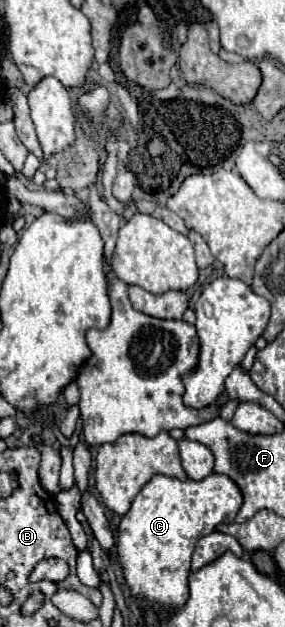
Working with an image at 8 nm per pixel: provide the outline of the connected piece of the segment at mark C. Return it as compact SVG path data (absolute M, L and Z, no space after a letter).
M211 473L201 481L153 475L119 523L117 553L131 593L143 601L179 609L187 601L187 577L197 541L219 523L233 523L241 503L241 489L221 473Z

